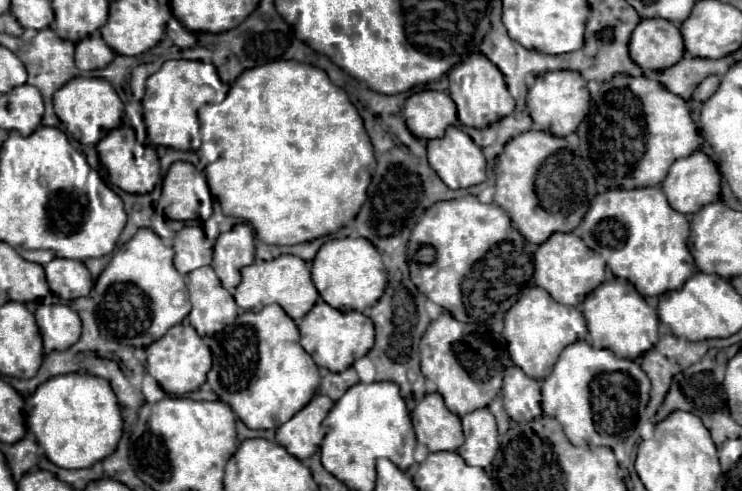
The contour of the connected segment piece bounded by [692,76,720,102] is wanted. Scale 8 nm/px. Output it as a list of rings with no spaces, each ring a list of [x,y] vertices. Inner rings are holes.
[[[708,76],[702,84],[698,84],[698,88],[694,90],[692,98],[694,98],[694,100],[700,100],[700,102],[708,100],[708,98],[718,90],[718,84],[720,84],[720,78],[718,78],[718,76]]]

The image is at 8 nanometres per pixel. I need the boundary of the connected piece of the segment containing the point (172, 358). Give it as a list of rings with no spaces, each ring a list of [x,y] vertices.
[[[190,324],[172,326],[160,340],[146,348],[146,370],[148,374],[162,386],[164,392],[182,396],[192,390],[198,390],[206,382],[206,374],[212,368],[212,354],[210,348],[202,342],[202,338],[194,332]]]

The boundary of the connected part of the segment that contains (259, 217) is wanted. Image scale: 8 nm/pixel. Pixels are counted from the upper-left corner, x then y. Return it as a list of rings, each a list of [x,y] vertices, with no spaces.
[[[276,60],[276,62],[270,62],[270,64],[264,64],[264,66],[256,66],[256,68],[250,68],[250,70],[244,70],[244,72],[242,72],[242,74],[240,74],[240,76],[238,76],[238,78],[236,78],[236,82],[232,82],[232,84],[226,84],[226,83],[224,83],[224,82],[222,82],[222,88],[218,88],[218,92],[216,92],[216,100],[214,100],[214,102],[206,102],[206,104],[202,104],[202,108],[200,108],[200,110],[198,110],[198,114],[196,114],[196,116],[198,116],[198,128],[200,128],[200,146],[198,146],[198,148],[196,148],[196,150],[181,150],[181,151],[192,151],[192,152],[196,152],[196,156],[198,156],[198,164],[193,164],[193,165],[194,165],[194,166],[196,166],[196,168],[198,168],[198,169],[199,169],[199,170],[202,170],[202,172],[205,172],[205,176],[206,176],[206,178],[208,178],[208,184],[210,184],[210,192],[212,192],[212,194],[214,194],[214,196],[216,196],[216,198],[218,198],[218,202],[220,202],[220,206],[222,206],[222,212],[224,212],[224,214],[226,214],[226,216],[236,216],[236,218],[242,218],[242,220],[246,220],[246,222],[250,222],[250,224],[251,224],[251,226],[252,226],[252,228],[254,228],[254,232],[255,232],[255,234],[256,234],[256,236],[258,236],[258,238],[260,238],[260,240],[262,240],[262,242],[266,242],[266,244],[278,244],[278,246],[284,246],[284,244],[302,244],[302,242],[310,242],[310,240],[316,240],[316,238],[322,238],[322,236],[328,236],[328,234],[334,234],[334,232],[336,232],[336,230],[338,230],[338,228],[342,228],[342,226],[344,226],[344,224],[346,224],[346,222],[350,222],[350,220],[352,220],[352,218],[354,218],[354,216],[356,216],[356,214],[358,214],[358,210],[360,210],[360,206],[362,206],[362,204],[364,204],[364,202],[366,202],[366,190],[368,190],[368,184],[370,184],[370,180],[372,180],[372,172],[374,172],[374,166],[376,166],[376,160],[374,160],[374,152],[372,152],[372,144],[370,144],[370,136],[368,136],[368,134],[366,134],[366,130],[364,130],[364,124],[362,124],[362,118],[360,118],[360,116],[358,116],[358,112],[356,112],[356,108],[354,108],[354,106],[352,106],[352,102],[350,102],[350,100],[348,100],[348,96],[346,96],[346,92],[344,92],[344,90],[342,90],[342,88],[340,88],[340,86],[336,86],[336,84],[332,84],[332,82],[330,82],[330,78],[328,78],[328,74],[326,74],[326,72],[324,72],[324,70],[320,70],[320,68],[316,68],[316,66],[310,66],[310,64],[304,64],[304,62],[298,62],[298,60]]]

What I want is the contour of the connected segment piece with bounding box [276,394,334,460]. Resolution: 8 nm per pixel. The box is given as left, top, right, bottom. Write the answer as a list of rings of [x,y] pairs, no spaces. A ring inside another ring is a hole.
[[[314,396],[306,408],[276,430],[276,442],[286,448],[298,460],[310,458],[322,442],[322,420],[330,412],[334,402],[328,396]]]

